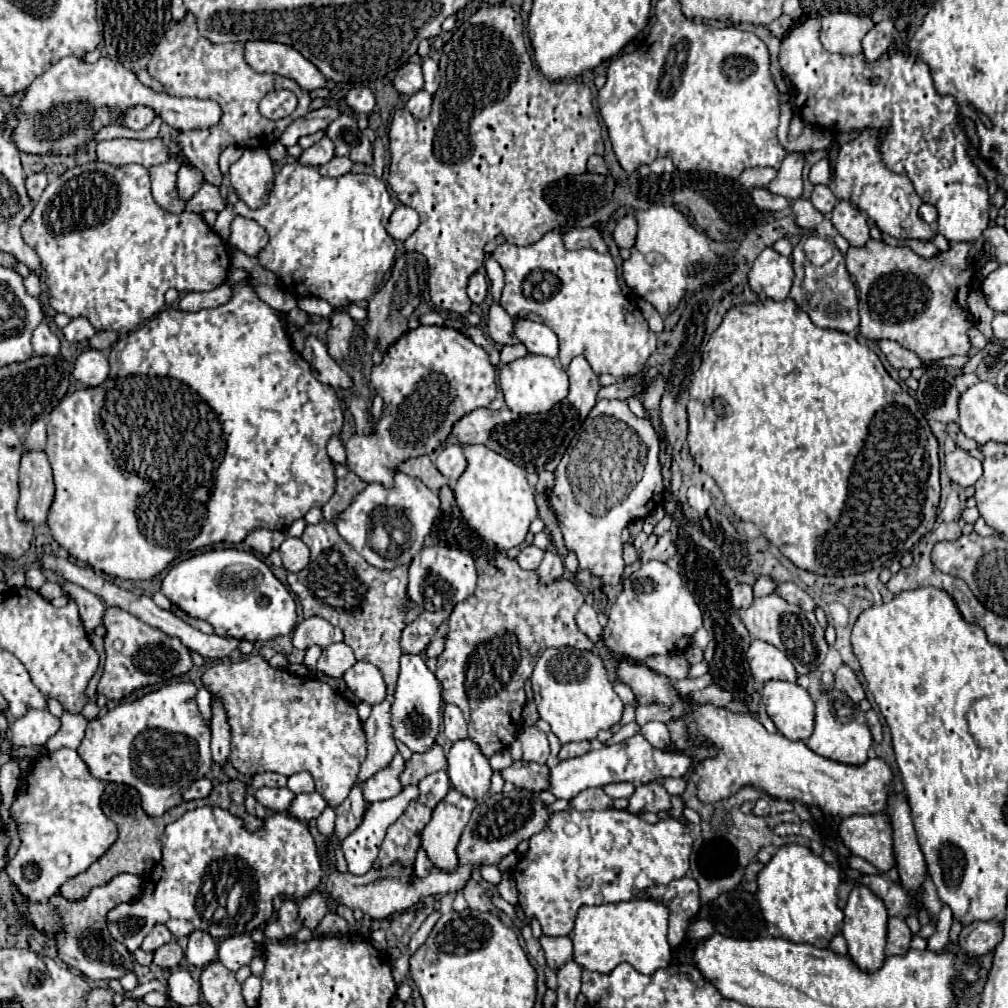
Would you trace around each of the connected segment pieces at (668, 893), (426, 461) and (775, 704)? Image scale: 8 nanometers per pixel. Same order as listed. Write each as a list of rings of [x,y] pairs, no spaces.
[[[690,876],[680,880],[672,880],[666,886],[648,888],[646,898],[658,898],[670,908],[670,926],[668,926],[668,942],[672,946],[680,944],[686,938],[686,930],[690,920],[696,916],[700,908],[698,884]]]
[[[418,456],[418,458],[406,460],[400,464],[400,470],[410,476],[420,478],[434,492],[438,492],[444,484],[448,484],[448,480],[438,472],[438,468],[432,464],[432,460],[428,456]]]
[[[770,680],[762,688],[766,712],[788,740],[808,740],[814,730],[814,702],[810,694],[794,684]]]

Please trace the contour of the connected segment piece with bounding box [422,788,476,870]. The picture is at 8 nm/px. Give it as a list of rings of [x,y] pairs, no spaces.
[[[450,788],[448,796],[432,810],[432,820],[422,832],[422,846],[434,866],[442,870],[456,868],[456,844],[474,808],[476,800],[468,800],[466,796],[460,796],[456,788]]]

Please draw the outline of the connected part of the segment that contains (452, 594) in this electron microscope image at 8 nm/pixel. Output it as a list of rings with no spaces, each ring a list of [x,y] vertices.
[[[426,546],[418,556],[414,556],[408,568],[408,584],[406,596],[412,600],[420,610],[440,610],[452,608],[450,604],[458,604],[466,600],[476,590],[476,566],[474,558],[466,552],[446,546]]]

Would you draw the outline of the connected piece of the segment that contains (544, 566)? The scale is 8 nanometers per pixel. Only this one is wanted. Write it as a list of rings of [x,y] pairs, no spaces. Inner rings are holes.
[[[546,548],[544,550],[544,560],[538,568],[538,574],[540,574],[540,580],[542,582],[554,582],[556,578],[560,578],[564,572],[564,562],[562,562],[562,556],[554,550],[554,548]]]

